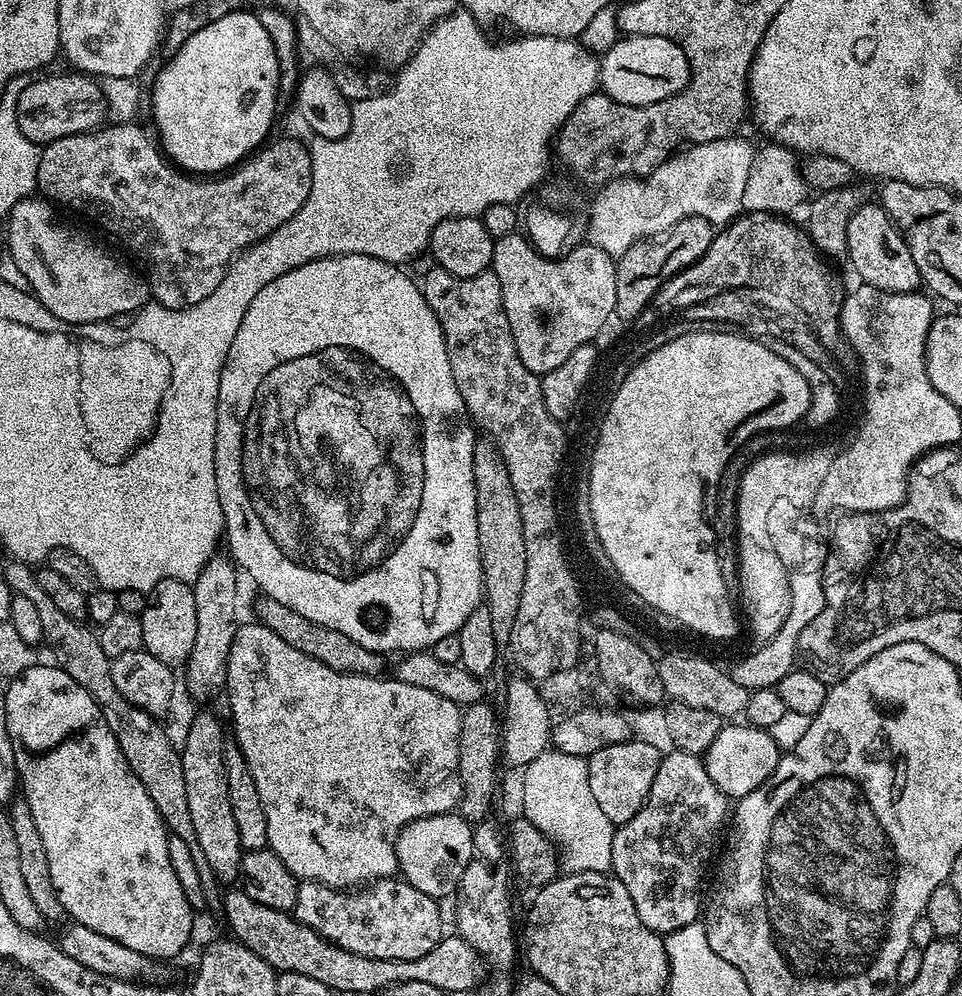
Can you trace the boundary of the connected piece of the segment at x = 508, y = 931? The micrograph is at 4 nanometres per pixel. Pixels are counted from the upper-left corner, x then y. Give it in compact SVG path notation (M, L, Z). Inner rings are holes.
M485 818L473 827L472 830L472 860L460 879L458 897L460 905L456 908L455 931L469 944L481 960L492 964L498 971L504 972L511 966L516 956L518 958L518 932L512 929L512 896L508 893L508 879L513 879L514 873L510 863L510 849L506 843L505 833L492 818Z

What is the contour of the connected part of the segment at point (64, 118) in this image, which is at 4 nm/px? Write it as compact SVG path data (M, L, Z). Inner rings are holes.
M71 75L44 76L41 80L33 79L27 88L14 96L14 111L18 126L22 130L22 134L26 134L26 138L30 138L30 142L34 142L37 146L43 146L54 142L58 138L66 138L74 134L95 132L105 123L106 105L104 103L103 87L91 75Z

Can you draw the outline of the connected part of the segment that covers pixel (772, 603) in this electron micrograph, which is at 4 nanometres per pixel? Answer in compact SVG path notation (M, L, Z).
M745 539L739 545L740 553L740 595L738 604L744 607L748 615L748 624L752 627L752 636L756 642L774 638L786 622L786 614L790 614L790 578L786 566L782 566L782 558L774 554L767 543Z

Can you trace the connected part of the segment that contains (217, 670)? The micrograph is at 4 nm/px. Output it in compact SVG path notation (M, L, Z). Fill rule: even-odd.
M217 554L206 562L206 566L192 584L194 610L198 614L198 634L194 634L194 650L190 650L188 692L196 700L208 700L221 695L228 682L228 659L230 646L238 627L236 615L240 612L240 600L236 597L236 572L238 568L227 555Z

